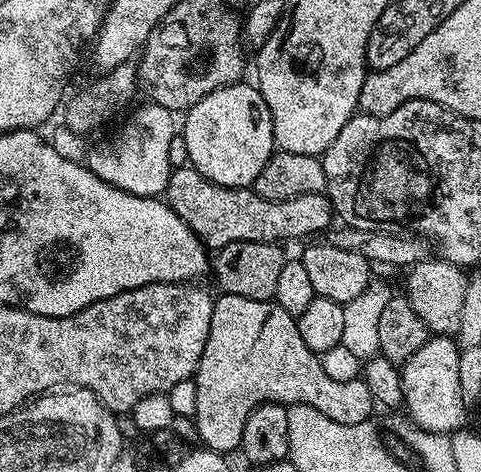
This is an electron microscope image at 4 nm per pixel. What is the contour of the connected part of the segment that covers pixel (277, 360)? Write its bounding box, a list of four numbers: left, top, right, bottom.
[194,295,376,424]

